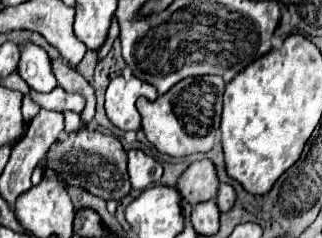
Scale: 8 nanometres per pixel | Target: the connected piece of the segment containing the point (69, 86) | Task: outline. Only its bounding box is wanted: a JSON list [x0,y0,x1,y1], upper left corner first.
[51,58,95,123]

